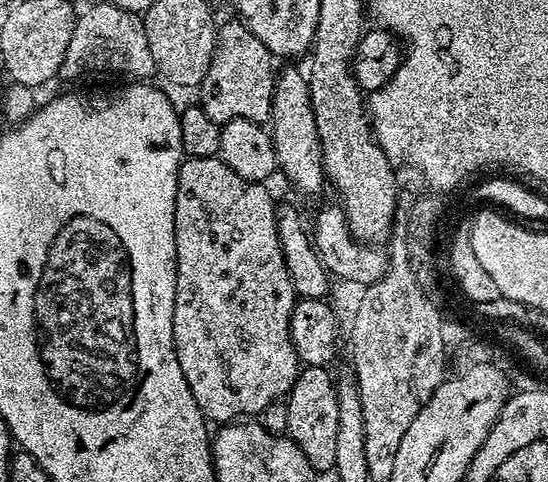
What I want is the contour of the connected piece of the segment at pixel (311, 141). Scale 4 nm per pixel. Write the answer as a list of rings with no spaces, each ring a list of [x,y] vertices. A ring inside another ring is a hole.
[[[293,66],[280,67],[273,83],[273,107],[269,113],[271,119],[271,133],[273,136],[273,147],[277,157],[277,169],[301,194],[317,194],[321,185],[326,185],[327,179],[321,164],[321,141],[319,132],[315,128],[315,116],[309,103],[309,84],[304,73],[301,74]]]

